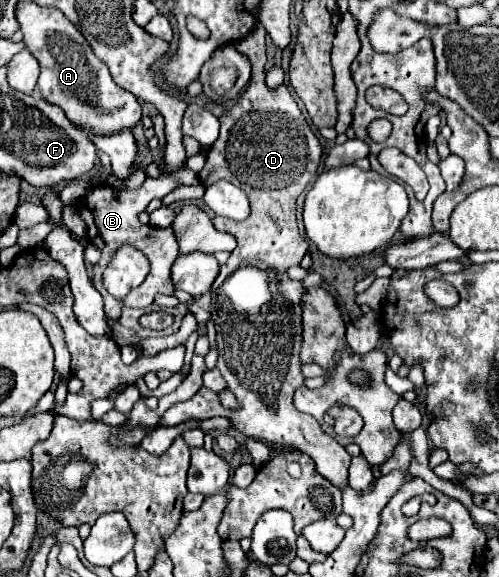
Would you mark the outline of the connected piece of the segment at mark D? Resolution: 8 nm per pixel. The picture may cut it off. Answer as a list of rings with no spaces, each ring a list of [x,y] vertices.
[[[256,21],[254,29],[244,37],[232,43],[240,53],[244,53],[252,63],[252,79],[242,93],[242,97],[236,101],[236,105],[226,111],[220,117],[220,137],[214,141],[206,155],[206,165],[198,173],[200,183],[210,185],[216,179],[228,179],[236,187],[240,187],[248,199],[250,199],[250,217],[244,221],[234,219],[212,219],[214,227],[226,233],[232,233],[238,241],[238,247],[230,253],[228,261],[220,267],[220,275],[212,283],[212,321],[216,325],[216,343],[218,343],[218,359],[222,359],[222,373],[226,381],[226,389],[234,393],[236,401],[240,403],[238,409],[228,409],[220,403],[220,393],[214,393],[206,387],[202,387],[192,399],[184,403],[172,405],[158,421],[156,427],[132,427],[120,431],[116,435],[116,447],[128,447],[128,443],[140,443],[146,435],[156,431],[158,427],[174,427],[188,419],[212,419],[212,417],[226,417],[234,429],[244,433],[246,437],[254,437],[266,443],[278,443],[288,445],[292,449],[298,449],[302,453],[308,453],[314,463],[316,471],[326,477],[332,485],[338,489],[348,487],[348,465],[350,455],[348,451],[330,435],[318,427],[318,421],[310,415],[304,415],[294,409],[292,397],[294,391],[302,385],[304,377],[300,373],[300,343],[302,343],[302,323],[300,323],[300,297],[304,293],[304,287],[300,281],[292,281],[286,275],[286,269],[290,265],[300,265],[302,257],[308,251],[308,243],[300,237],[298,225],[296,225],[296,199],[306,189],[306,185],[316,175],[316,169],[320,165],[322,147],[316,135],[312,133],[310,125],[302,117],[296,101],[292,99],[286,85],[268,87],[264,81],[264,65],[266,65],[266,49],[264,49],[264,37],[266,31]]]

